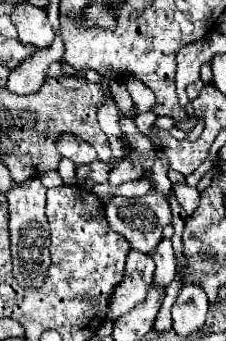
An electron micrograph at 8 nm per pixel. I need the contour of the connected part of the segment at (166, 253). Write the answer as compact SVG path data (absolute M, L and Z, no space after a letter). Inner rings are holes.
M162 237L162 243L156 245L156 251L152 251L152 259L156 263L154 283L160 289L166 289L176 275L176 259L174 259L174 249L172 249L170 239Z

